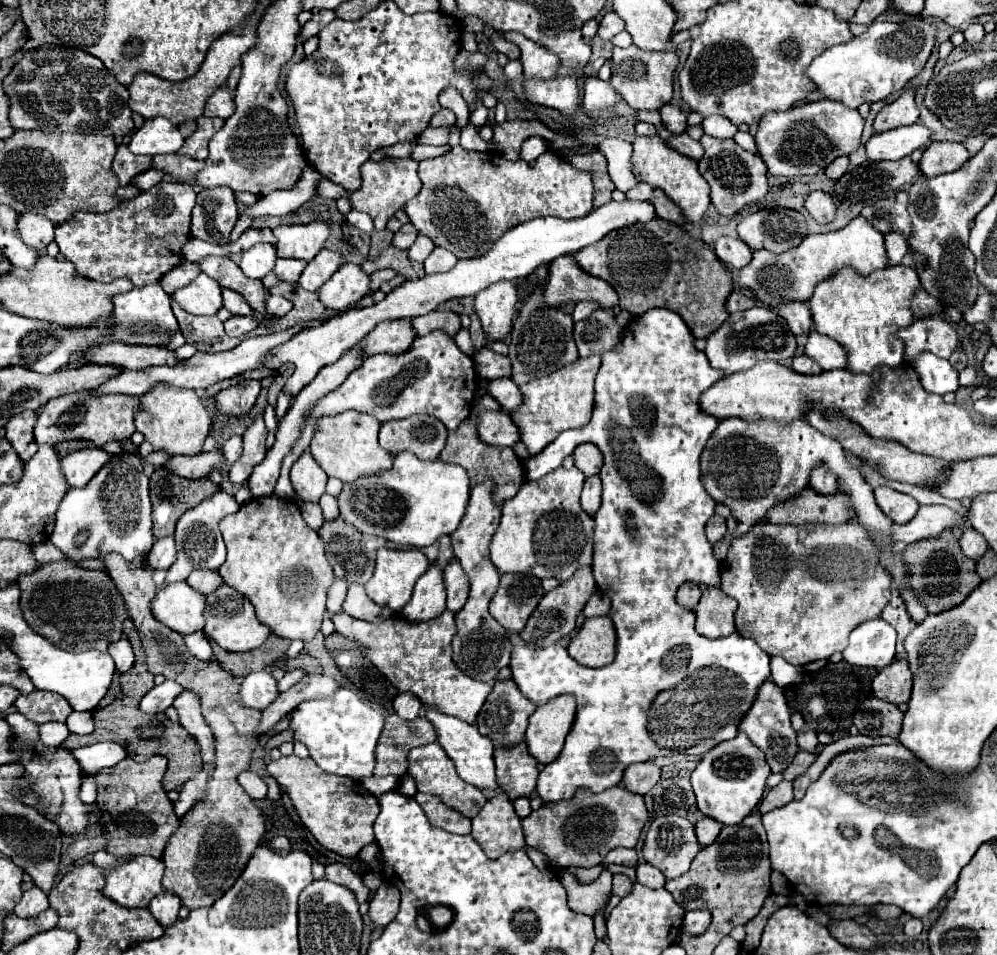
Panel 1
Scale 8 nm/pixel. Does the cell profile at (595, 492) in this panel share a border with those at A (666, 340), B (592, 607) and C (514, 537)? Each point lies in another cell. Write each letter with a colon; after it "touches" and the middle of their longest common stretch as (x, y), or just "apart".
A: touches (601, 495)
B: apart
C: touches (580, 503)

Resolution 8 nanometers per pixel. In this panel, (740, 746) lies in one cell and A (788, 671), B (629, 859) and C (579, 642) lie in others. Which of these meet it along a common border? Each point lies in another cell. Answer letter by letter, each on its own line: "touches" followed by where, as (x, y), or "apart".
A: apart
B: apart
C: apart

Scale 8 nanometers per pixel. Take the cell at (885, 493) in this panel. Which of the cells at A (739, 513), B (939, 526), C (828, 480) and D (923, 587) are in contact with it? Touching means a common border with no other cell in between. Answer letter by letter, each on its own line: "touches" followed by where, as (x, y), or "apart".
A: touches (880, 507)
B: touches (909, 520)
C: apart
D: apart

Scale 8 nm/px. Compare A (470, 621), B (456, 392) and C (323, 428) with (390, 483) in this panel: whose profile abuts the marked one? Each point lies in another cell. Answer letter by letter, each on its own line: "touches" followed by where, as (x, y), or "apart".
A: touches (465, 511)
B: apart
C: touches (372, 474)

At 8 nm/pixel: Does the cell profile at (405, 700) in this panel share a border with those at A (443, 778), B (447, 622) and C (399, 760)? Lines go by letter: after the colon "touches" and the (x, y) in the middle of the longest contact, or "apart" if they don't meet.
A: apart
B: touches (414, 694)
C: touches (407, 719)

